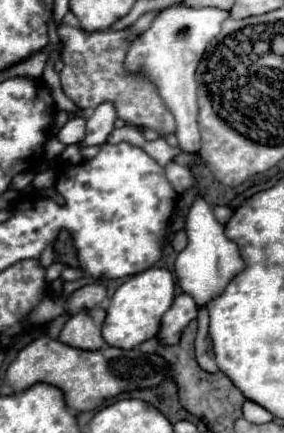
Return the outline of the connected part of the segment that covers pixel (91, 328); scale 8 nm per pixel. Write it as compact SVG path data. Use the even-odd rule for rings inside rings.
M100 306L80 310L64 324L58 340L82 350L102 348L104 346L104 338L102 338L104 316L106 316L106 310Z

